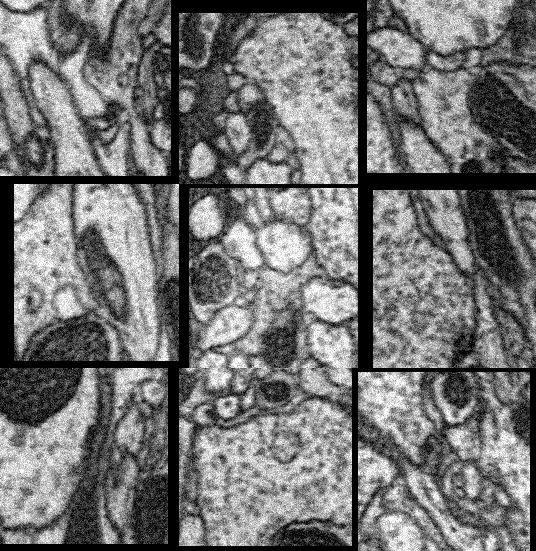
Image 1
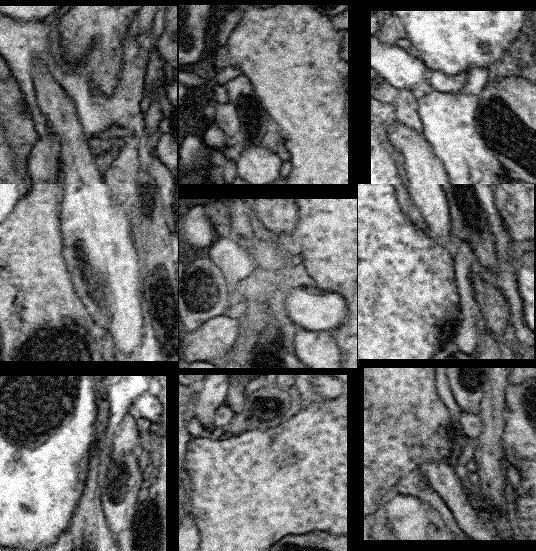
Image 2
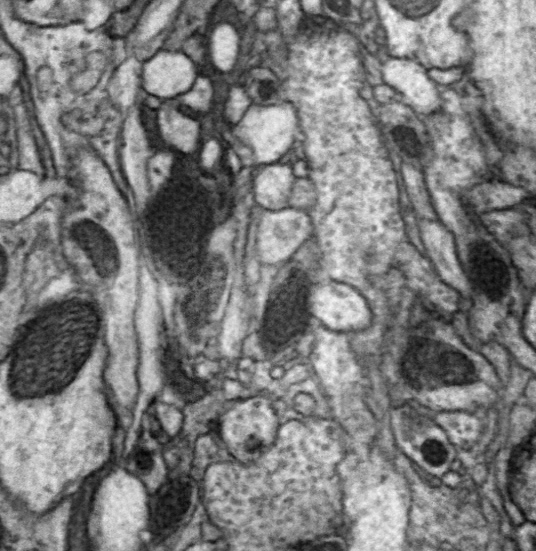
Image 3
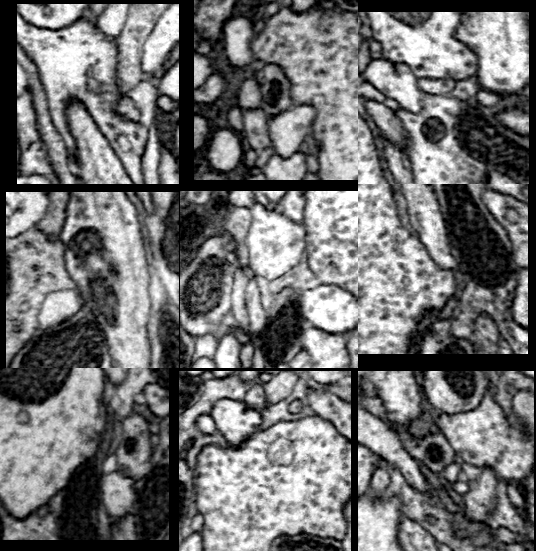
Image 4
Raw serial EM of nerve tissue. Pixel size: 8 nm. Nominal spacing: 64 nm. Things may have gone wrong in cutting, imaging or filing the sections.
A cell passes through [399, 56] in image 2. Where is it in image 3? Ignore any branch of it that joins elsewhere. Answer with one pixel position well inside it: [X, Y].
[421, 94]

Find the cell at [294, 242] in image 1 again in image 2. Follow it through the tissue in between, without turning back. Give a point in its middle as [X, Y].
[266, 255]

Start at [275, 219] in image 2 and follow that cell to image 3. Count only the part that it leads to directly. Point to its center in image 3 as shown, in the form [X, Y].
[304, 195]

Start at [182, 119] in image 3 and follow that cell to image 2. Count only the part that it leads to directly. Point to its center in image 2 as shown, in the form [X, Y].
[168, 151]

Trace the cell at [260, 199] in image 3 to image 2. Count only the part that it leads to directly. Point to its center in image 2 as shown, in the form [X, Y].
[259, 166]

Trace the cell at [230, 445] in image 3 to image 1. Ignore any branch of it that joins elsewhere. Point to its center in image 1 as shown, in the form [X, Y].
[227, 407]

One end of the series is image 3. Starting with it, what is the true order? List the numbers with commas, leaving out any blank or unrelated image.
3, 4, 1, 2

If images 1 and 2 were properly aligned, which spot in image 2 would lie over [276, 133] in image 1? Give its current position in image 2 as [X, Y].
[266, 126]

